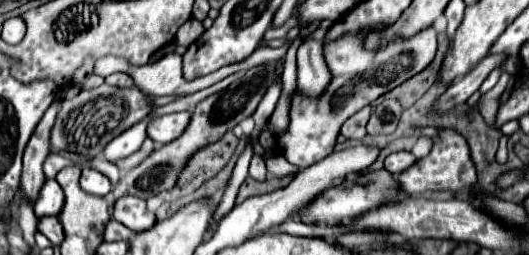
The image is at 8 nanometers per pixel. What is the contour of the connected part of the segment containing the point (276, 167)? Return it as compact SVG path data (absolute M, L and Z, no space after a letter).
M268 155L266 157L266 169L272 177L278 177L278 179L288 177L288 175L296 175L300 171L296 165L288 163L282 155Z

